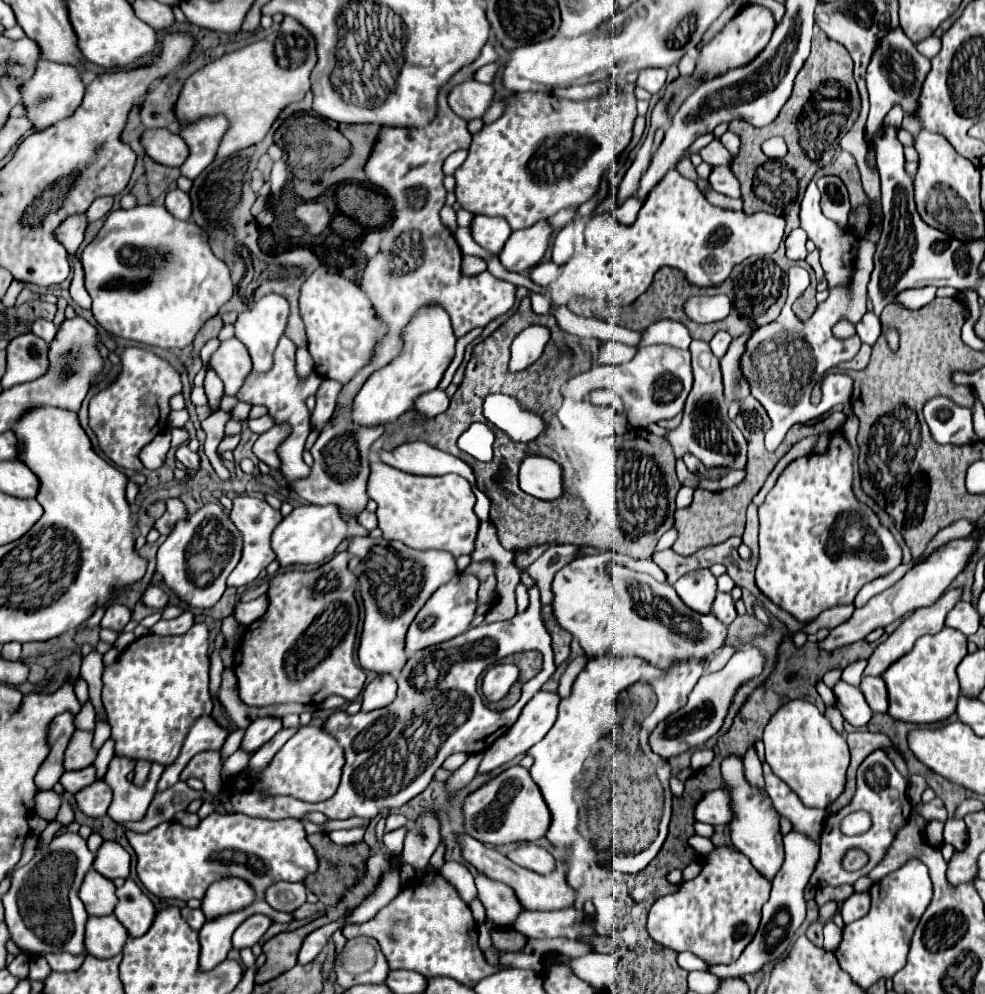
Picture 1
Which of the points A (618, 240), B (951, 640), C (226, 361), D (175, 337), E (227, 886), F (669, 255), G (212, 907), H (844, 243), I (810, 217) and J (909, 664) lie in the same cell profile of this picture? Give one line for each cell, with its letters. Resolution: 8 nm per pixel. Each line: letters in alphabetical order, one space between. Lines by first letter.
A F
B J
C
D
E G
H I

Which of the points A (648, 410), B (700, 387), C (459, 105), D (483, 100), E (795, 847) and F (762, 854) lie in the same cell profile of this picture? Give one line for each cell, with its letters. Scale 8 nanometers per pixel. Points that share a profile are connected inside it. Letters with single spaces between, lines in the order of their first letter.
A
B
C D
E
F

